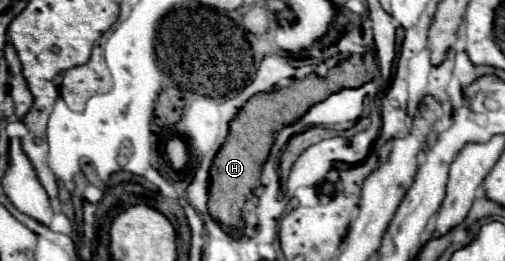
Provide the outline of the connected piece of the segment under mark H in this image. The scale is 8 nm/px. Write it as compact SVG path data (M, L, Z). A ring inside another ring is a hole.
M366 51L360 57L360 65L358 65L358 59L350 59L350 61L356 65L352 65L352 63L340 65L338 63L326 77L308 75L304 79L292 81L288 87L282 87L282 89L272 91L272 93L260 93L260 95L254 95L252 99L246 101L246 105L240 109L238 117L230 123L230 135L228 135L226 143L220 147L218 155L214 157L214 163L210 169L208 211L216 223L220 223L224 227L240 227L242 225L240 209L246 203L246 199L250 197L252 189L260 187L262 165L268 157L274 135L282 127L300 119L300 115L304 115L304 111L308 111L308 107L312 107L312 103L324 101L334 91L344 89L344 87L360 87L368 79L378 77L378 67L374 63L372 51ZM338 71L340 71L340 87L338 87L338 79L336 79Z

